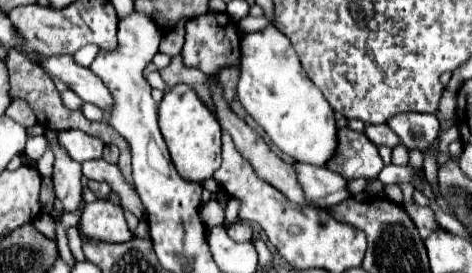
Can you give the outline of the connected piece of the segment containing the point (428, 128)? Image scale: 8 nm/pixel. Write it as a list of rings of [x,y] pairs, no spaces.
[[[405,113],[393,115],[387,123],[393,133],[401,139],[407,149],[419,149],[421,153],[429,151],[439,135],[439,119],[429,113]]]

